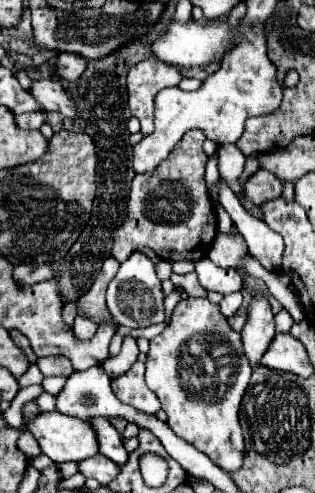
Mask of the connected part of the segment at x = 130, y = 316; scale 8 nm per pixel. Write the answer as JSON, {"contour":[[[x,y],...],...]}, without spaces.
{"contour":[[[139,251],[133,253],[125,263],[121,263],[117,275],[113,277],[113,281],[107,287],[109,313],[121,327],[129,327],[129,329],[143,329],[143,327],[149,327],[155,323],[163,323],[167,319],[163,299],[165,297],[163,297],[161,281],[155,273],[155,265],[147,255],[143,255]]]}

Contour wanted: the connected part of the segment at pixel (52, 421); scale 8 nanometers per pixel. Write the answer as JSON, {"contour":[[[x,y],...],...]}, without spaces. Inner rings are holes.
{"contour":[[[59,411],[53,413],[41,413],[35,419],[31,419],[25,425],[27,431],[33,433],[33,437],[39,441],[41,451],[53,461],[53,463],[67,463],[67,461],[81,461],[87,457],[93,457],[99,453],[99,441],[97,441],[97,433],[91,427],[91,423],[75,419],[75,417],[67,417],[61,415]]]}

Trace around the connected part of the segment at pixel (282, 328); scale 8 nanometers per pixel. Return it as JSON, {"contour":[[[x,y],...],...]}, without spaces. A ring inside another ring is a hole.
{"contour":[[[281,311],[281,313],[275,315],[275,323],[277,323],[277,333],[287,333],[293,325],[293,319],[287,311]]]}

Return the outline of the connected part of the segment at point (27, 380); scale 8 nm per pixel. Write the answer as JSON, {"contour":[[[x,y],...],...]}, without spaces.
{"contour":[[[33,363],[29,367],[29,371],[19,379],[19,387],[29,387],[29,385],[41,385],[43,381],[43,373],[39,371],[39,367]]]}

